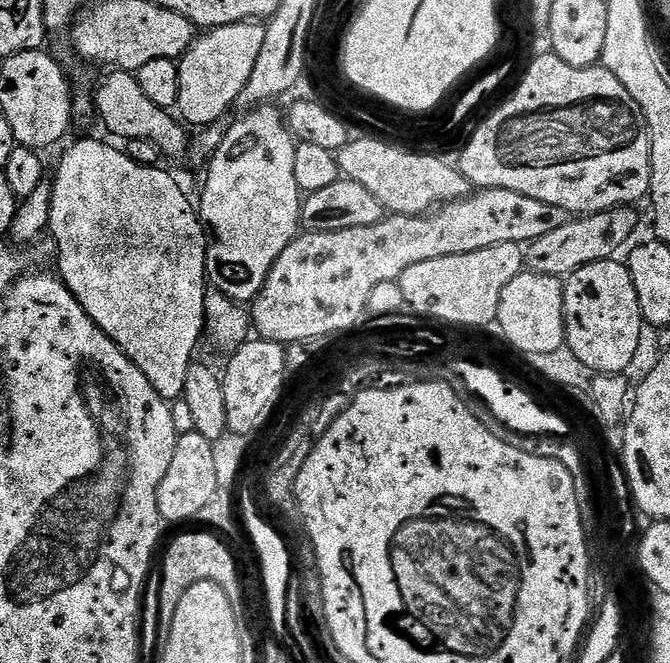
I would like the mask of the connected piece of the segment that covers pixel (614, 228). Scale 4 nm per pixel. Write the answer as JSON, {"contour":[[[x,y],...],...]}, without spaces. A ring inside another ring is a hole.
{"contour":[[[631,207],[612,208],[608,212],[594,212],[569,219],[566,226],[546,234],[527,245],[524,262],[527,271],[567,278],[582,266],[599,260],[611,260],[616,251],[636,232],[636,216]]]}

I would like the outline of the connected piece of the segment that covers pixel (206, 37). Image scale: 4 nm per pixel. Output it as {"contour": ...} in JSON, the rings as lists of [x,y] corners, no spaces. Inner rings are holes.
{"contour":[[[245,22],[242,24],[231,24],[205,31],[197,35],[192,45],[184,51],[178,63],[180,73],[178,74],[178,116],[185,125],[200,124],[196,126],[207,126],[223,121],[228,111],[233,111],[238,94],[250,82],[250,73],[254,71],[254,65],[258,63],[258,54],[262,50],[262,42],[266,42],[264,33],[265,25],[260,22]]]}

